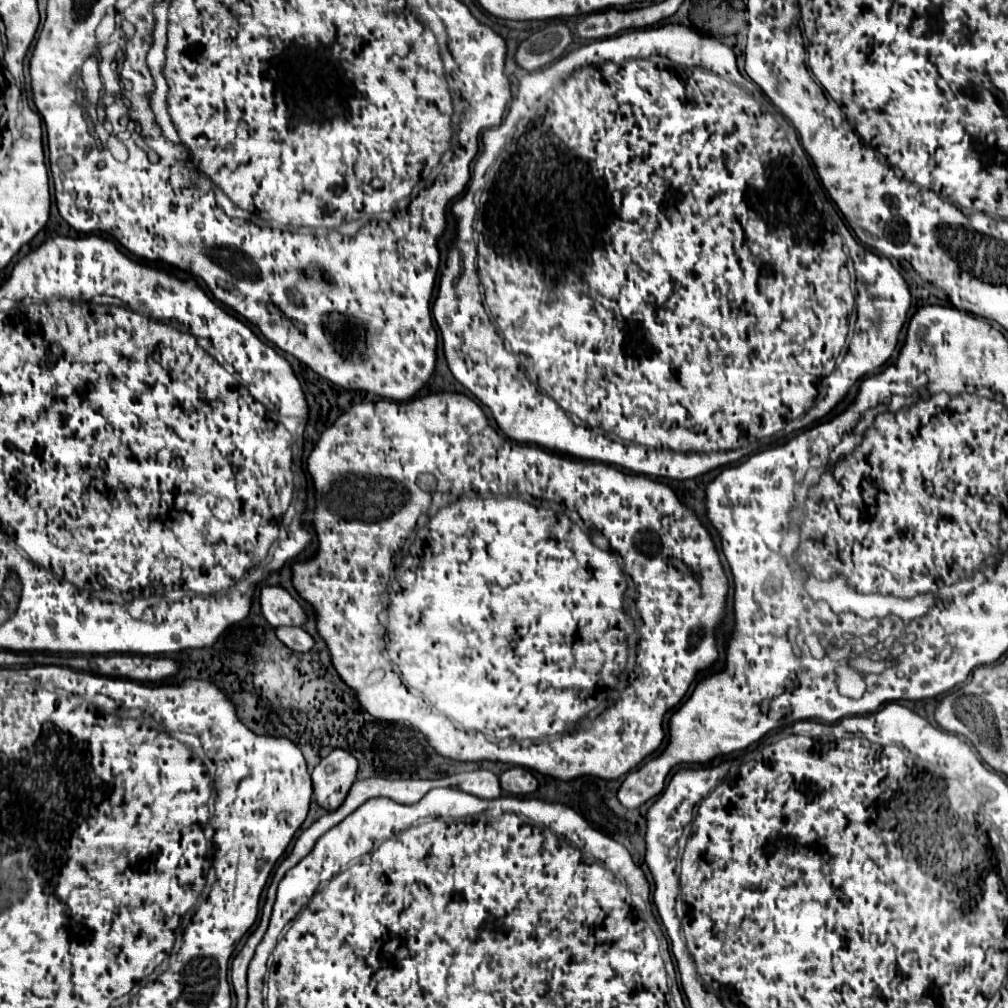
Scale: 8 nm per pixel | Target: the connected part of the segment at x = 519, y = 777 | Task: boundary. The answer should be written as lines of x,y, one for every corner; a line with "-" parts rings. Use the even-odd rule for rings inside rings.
512,766
500,774
500,786
508,794
526,796
538,788
538,780
534,778
534,774
530,770
526,770
522,766

